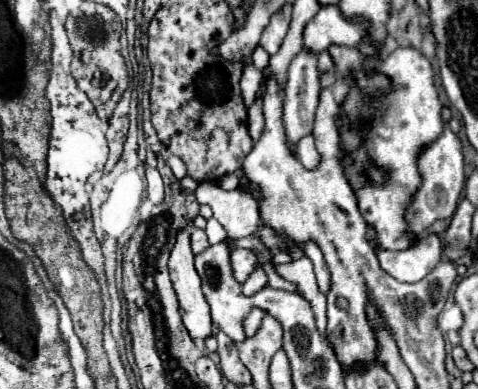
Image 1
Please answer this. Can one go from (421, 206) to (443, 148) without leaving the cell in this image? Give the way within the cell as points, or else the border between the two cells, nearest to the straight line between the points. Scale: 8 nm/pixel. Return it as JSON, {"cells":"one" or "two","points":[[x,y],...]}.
{"cells":"one","points":[[429,184],[443,173]]}

